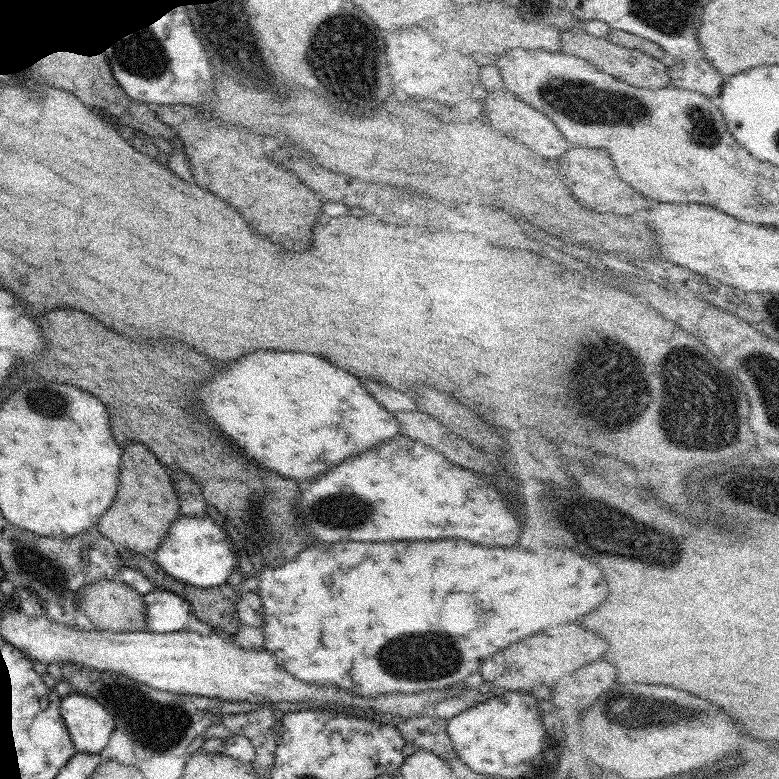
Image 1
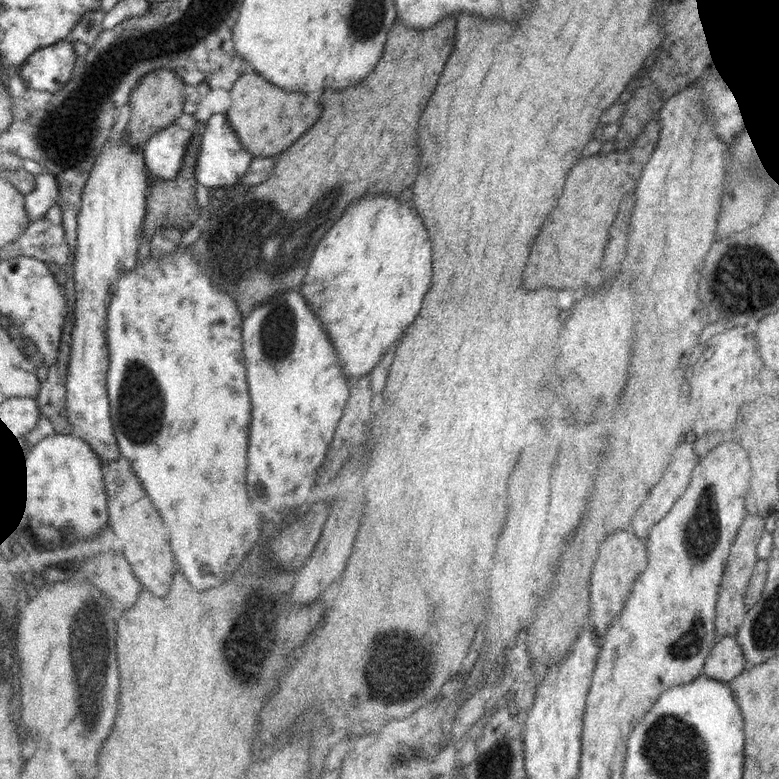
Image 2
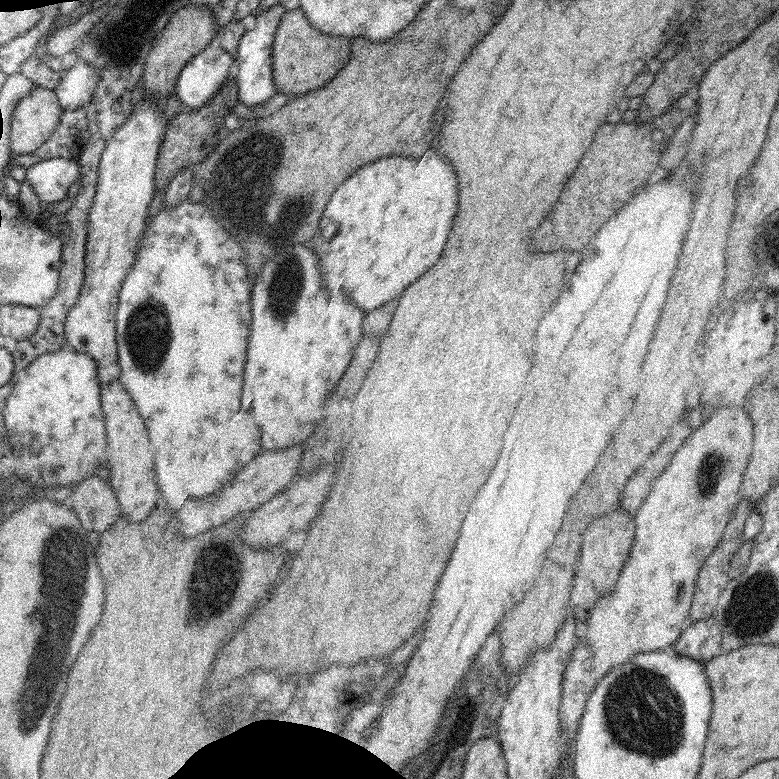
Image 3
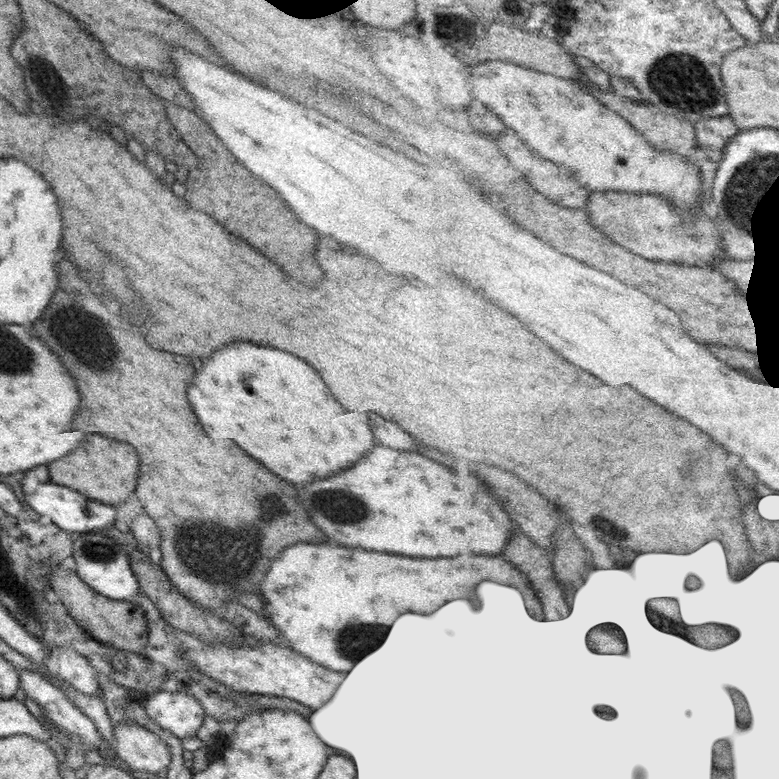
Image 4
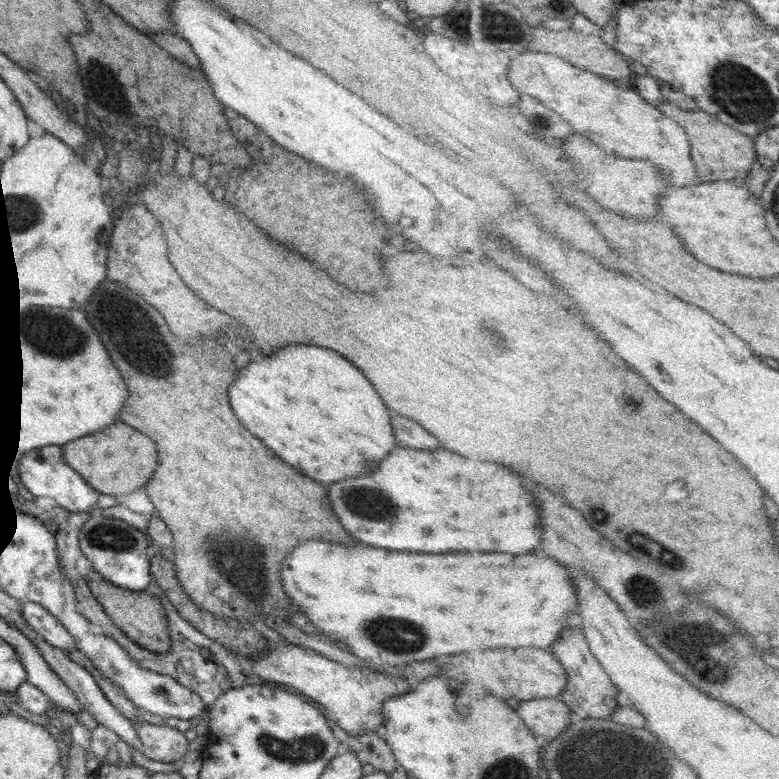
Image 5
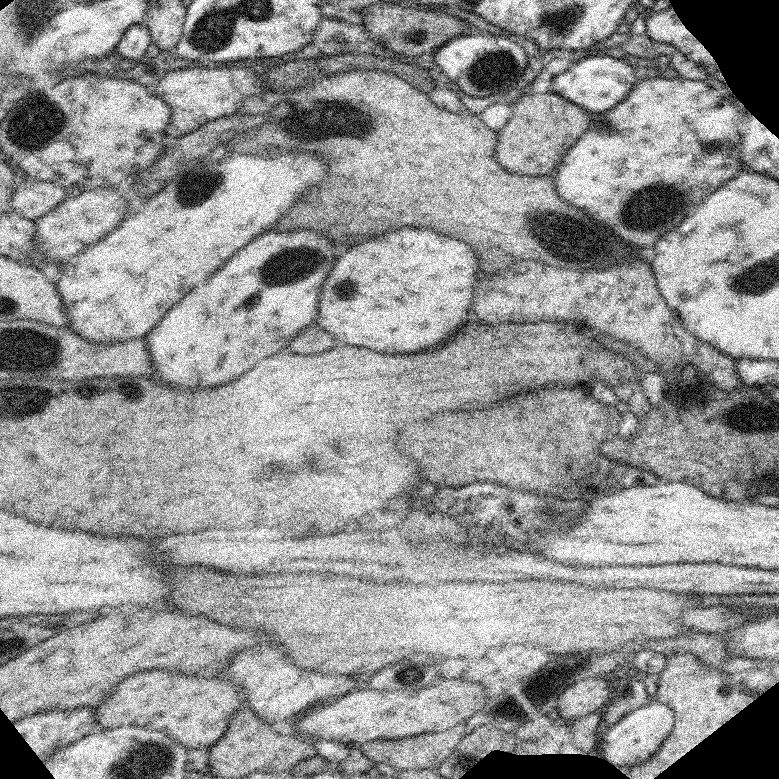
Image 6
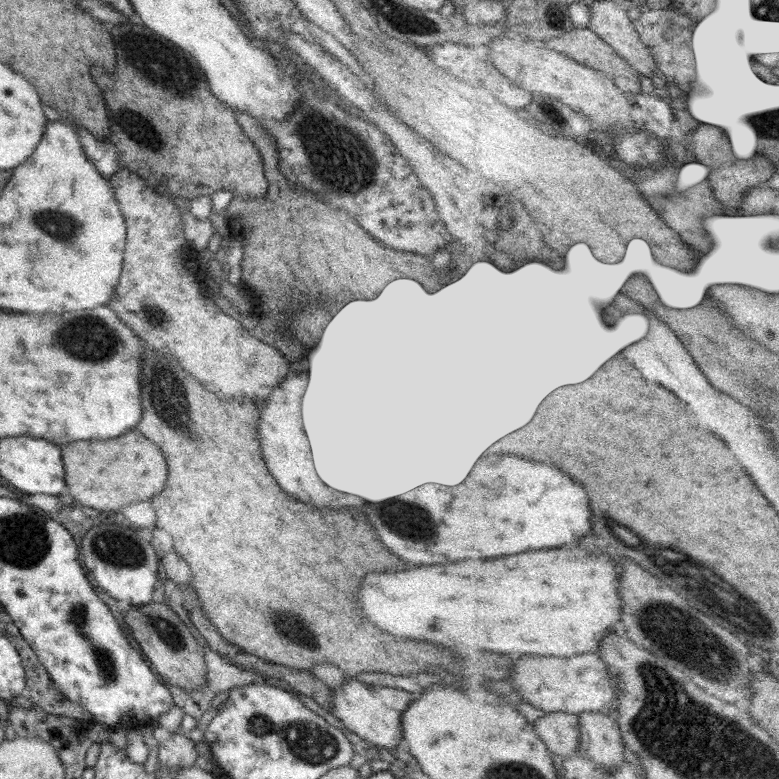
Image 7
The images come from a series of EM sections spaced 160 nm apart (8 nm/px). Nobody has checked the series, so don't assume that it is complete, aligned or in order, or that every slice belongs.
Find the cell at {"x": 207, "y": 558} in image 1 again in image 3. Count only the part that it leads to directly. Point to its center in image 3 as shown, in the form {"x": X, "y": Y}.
{"x": 254, "y": 85}

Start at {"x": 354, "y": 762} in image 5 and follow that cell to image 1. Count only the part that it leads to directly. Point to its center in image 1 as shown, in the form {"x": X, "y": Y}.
{"x": 422, "y": 774}

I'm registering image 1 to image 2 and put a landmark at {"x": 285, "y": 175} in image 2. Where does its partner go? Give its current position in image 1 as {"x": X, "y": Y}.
{"x": 208, "y": 495}

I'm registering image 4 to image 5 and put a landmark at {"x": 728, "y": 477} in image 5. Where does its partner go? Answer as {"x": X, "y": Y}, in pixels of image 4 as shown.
{"x": 717, "y": 475}

